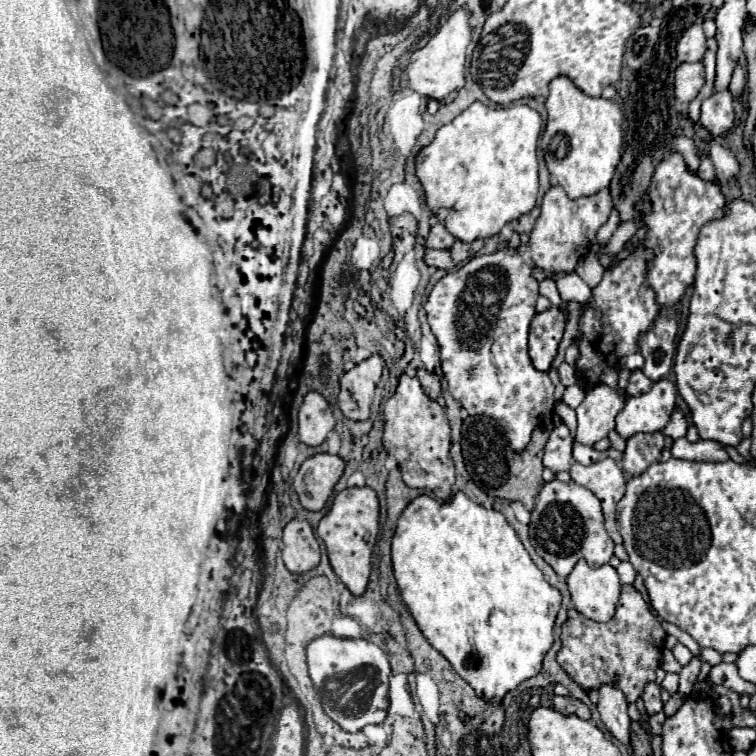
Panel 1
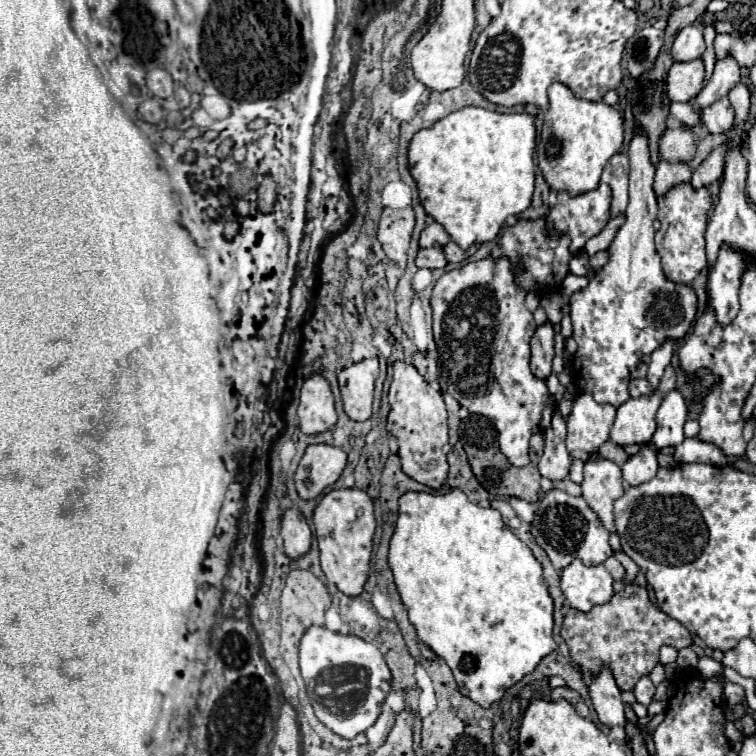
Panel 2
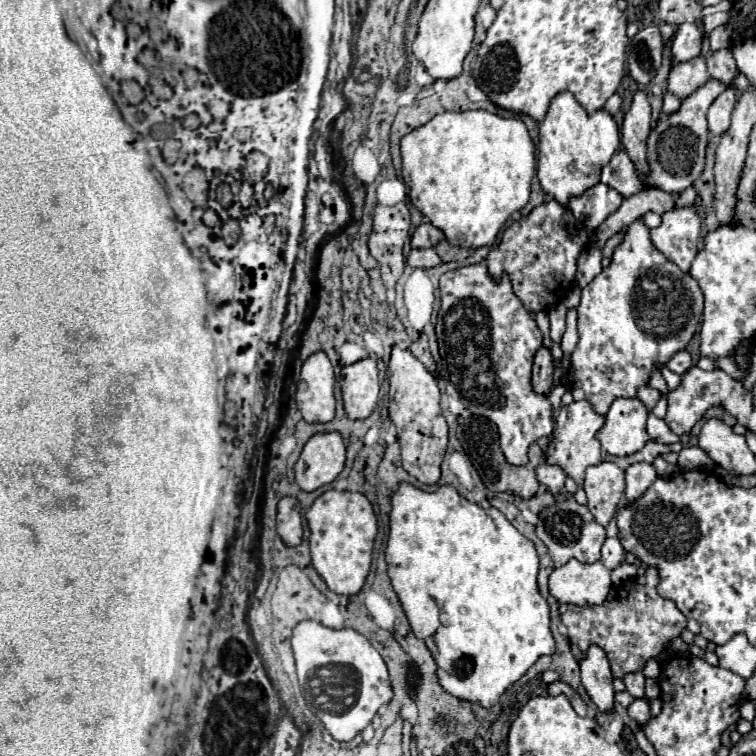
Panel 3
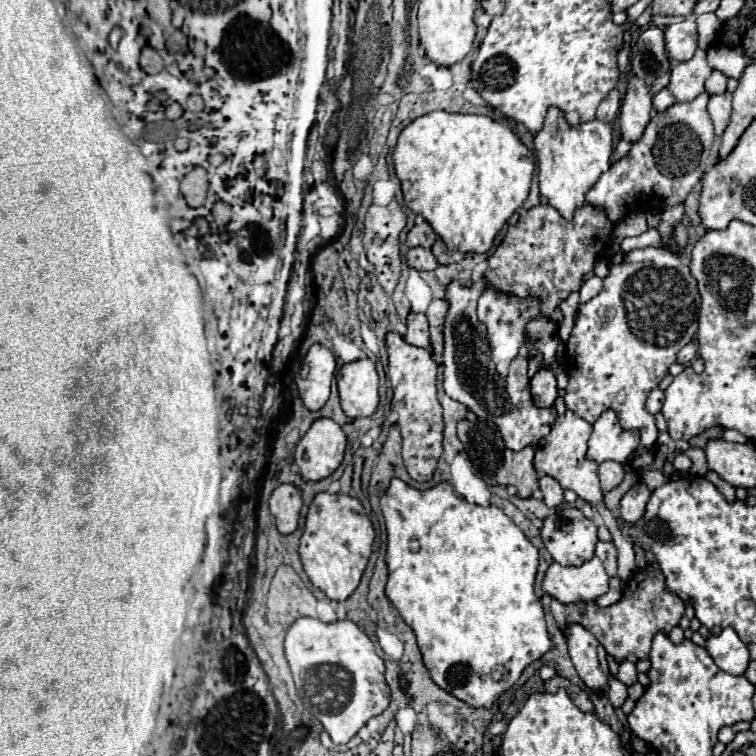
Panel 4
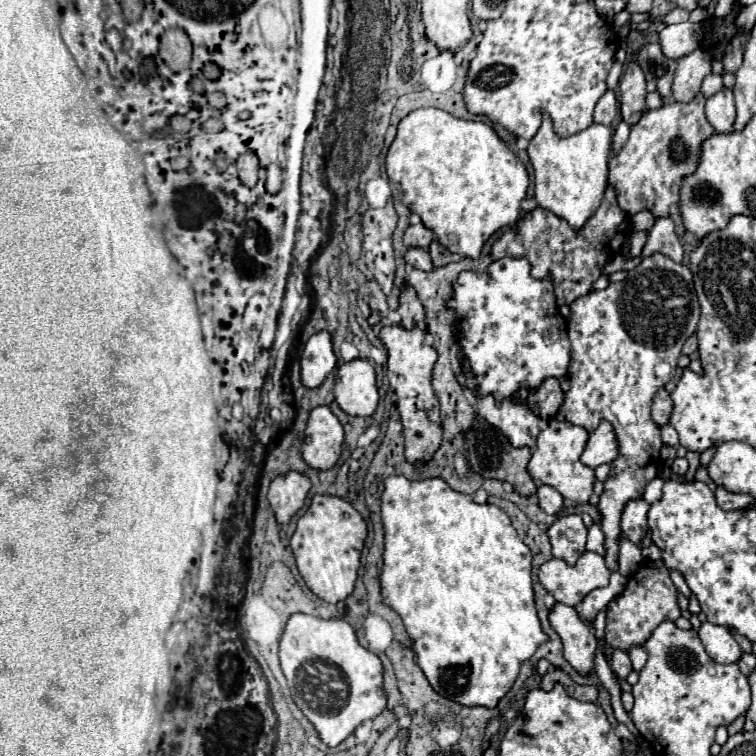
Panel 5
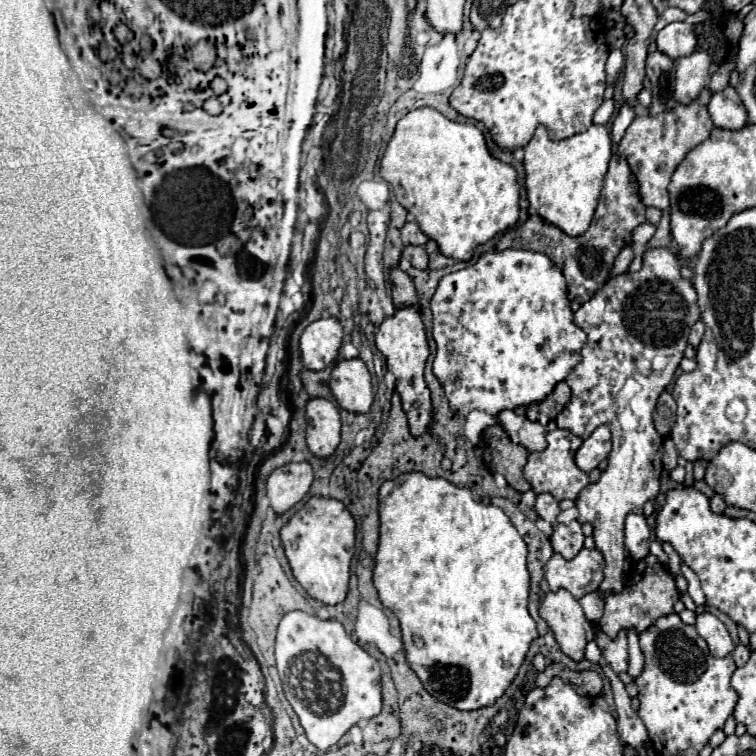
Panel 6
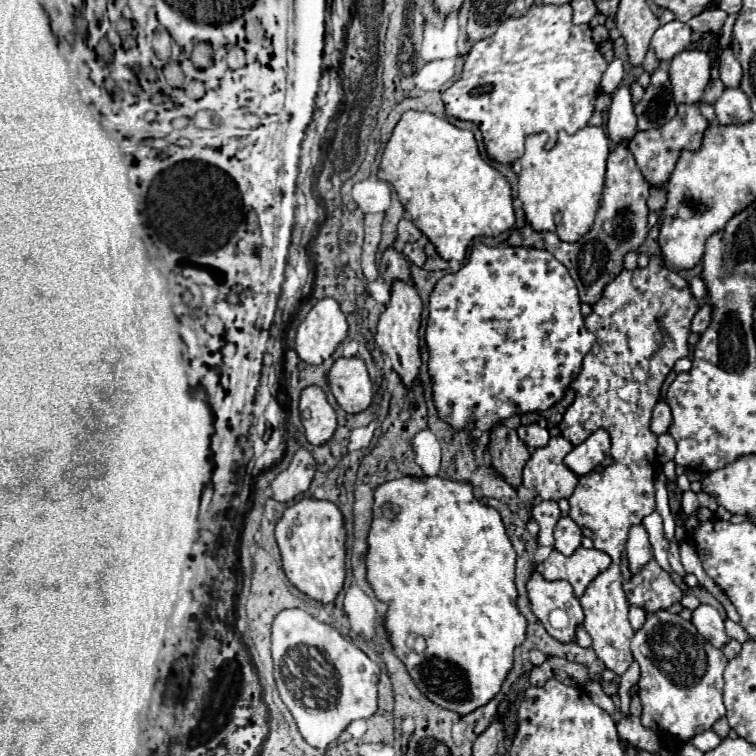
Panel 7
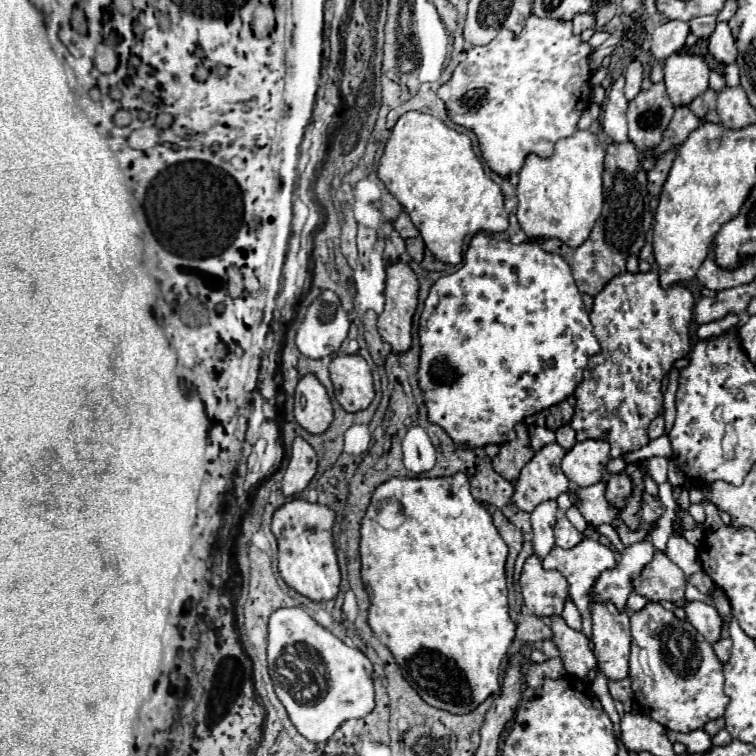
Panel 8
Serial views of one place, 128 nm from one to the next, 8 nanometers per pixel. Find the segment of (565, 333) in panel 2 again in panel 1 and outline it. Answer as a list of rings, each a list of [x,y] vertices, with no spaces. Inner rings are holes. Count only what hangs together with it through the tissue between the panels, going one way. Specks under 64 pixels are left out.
[[[565,361],[560,365],[558,368],[559,376],[561,383],[565,386],[571,386],[575,383],[577,383],[577,372],[576,369],[569,364],[567,364]]]

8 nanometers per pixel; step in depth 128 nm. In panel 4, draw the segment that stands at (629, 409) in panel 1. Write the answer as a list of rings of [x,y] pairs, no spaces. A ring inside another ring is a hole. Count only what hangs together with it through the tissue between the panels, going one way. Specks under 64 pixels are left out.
[[[690,342],[690,344],[686,344],[680,352],[678,352],[678,362],[680,364],[690,364],[694,358],[696,358],[696,344],[694,342]],[[606,410],[594,424],[594,432],[588,440],[588,460],[602,464],[606,460],[628,462],[630,454],[638,446],[638,432],[624,432],[618,424],[616,412]]]

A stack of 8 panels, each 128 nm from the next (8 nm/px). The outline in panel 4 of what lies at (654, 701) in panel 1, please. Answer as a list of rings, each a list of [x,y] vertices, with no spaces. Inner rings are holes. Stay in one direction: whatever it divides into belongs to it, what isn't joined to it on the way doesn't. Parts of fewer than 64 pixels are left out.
[[[624,660],[624,662],[620,662],[620,672],[618,672],[618,680],[620,682],[624,682],[626,686],[630,686],[630,684],[636,684],[636,666],[632,664],[632,662],[628,662],[628,660]]]

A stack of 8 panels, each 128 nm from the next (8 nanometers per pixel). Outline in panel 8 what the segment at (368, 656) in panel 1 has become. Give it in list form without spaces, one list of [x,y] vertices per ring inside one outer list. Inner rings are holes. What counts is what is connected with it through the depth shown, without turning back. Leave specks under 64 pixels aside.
[[[280,608],[270,616],[268,632],[268,672],[274,682],[274,692],[282,706],[286,708],[296,730],[316,742],[326,744],[334,730],[350,718],[364,718],[374,710],[374,682],[372,682],[372,664],[358,650],[346,646],[332,632],[314,622],[302,608]]]

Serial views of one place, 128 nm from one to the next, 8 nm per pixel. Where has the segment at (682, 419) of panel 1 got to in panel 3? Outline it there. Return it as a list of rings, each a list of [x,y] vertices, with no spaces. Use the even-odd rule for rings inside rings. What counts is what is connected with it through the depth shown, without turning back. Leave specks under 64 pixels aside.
[[[658,364],[657,369],[662,372],[662,376],[664,376],[664,380],[666,380],[666,384],[668,384],[668,390],[674,390],[678,384],[680,384],[680,374],[676,374],[676,372],[672,372],[670,368],[666,368],[666,366],[662,366]],[[648,416],[648,434],[652,440],[660,444],[674,444],[680,442],[680,438],[668,428],[668,424],[656,416]]]

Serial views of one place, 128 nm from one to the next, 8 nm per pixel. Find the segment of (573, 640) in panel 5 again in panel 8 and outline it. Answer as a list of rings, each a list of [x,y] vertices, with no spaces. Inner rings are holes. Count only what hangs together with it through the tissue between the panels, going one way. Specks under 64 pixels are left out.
[[[534,554],[528,556],[522,566],[520,588],[524,604],[532,614],[540,618],[562,614],[564,600],[568,596],[568,582],[560,572],[544,570],[542,560]]]

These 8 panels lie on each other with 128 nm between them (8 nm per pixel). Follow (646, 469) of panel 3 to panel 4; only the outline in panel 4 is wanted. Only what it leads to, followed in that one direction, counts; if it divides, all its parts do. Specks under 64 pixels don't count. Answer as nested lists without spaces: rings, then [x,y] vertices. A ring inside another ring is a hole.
[[[638,482],[632,486],[632,490],[628,490],[624,496],[622,496],[622,502],[620,502],[620,518],[626,522],[626,524],[636,524],[640,520],[640,516],[644,516],[644,508],[646,508],[646,502],[648,502],[648,496],[650,496],[650,490],[646,488],[644,482]]]

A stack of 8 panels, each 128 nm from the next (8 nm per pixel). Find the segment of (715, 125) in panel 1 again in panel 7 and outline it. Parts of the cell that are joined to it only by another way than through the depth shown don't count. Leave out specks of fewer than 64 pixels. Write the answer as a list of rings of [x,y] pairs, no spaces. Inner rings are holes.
[[[726,88],[714,104],[714,110],[720,124],[746,124],[754,118],[750,102],[740,88]]]

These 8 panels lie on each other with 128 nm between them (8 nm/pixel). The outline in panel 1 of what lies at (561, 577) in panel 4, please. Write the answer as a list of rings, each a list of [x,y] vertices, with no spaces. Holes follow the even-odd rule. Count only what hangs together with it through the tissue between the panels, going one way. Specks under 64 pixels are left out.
[[[578,560],[566,584],[580,614],[596,622],[608,622],[614,616],[620,598],[620,582],[610,564],[590,568],[584,560]]]

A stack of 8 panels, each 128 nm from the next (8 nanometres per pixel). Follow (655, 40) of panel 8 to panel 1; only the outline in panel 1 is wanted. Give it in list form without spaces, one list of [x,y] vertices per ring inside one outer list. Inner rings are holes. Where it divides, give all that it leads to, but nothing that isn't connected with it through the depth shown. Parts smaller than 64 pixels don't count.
[[[700,24],[690,26],[676,46],[678,62],[700,62],[706,52],[706,36]]]

